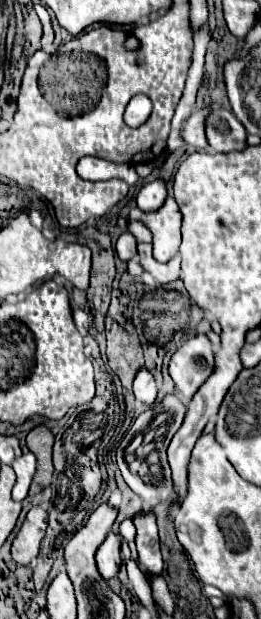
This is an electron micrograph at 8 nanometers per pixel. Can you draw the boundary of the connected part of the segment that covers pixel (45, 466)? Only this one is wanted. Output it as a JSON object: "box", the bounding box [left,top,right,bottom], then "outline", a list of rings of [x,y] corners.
{"box":[26,425,54,487],"outline":[[[44,425],[34,427],[26,437],[26,445],[38,459],[38,471],[34,475],[34,483],[40,487],[48,487],[52,483],[52,475],[54,475],[54,465],[52,465],[54,435],[52,435],[52,431]]]}

